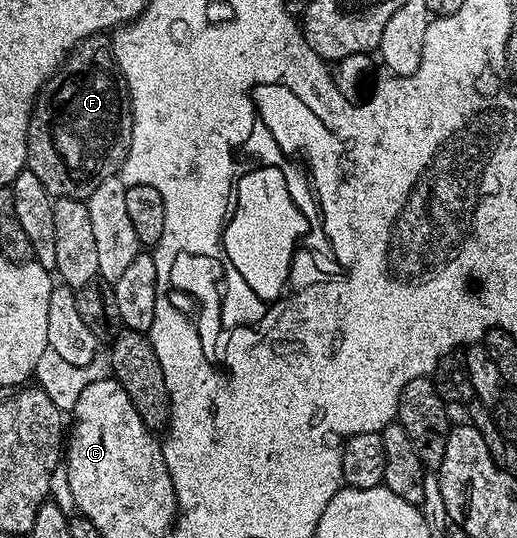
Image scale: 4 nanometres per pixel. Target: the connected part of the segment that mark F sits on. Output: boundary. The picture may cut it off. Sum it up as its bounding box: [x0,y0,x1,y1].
[26,35,131,201]

